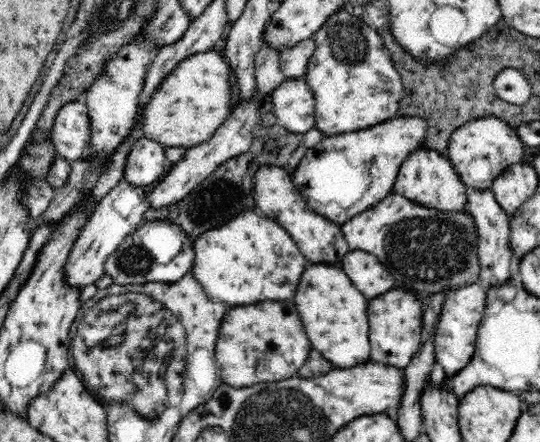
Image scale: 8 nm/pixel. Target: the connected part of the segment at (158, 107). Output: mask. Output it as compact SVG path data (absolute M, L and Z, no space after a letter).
M216 51L193 54L172 70L163 80L152 100L141 114L142 136L161 142L165 147L193 147L209 140L235 108L237 93L232 69Z

